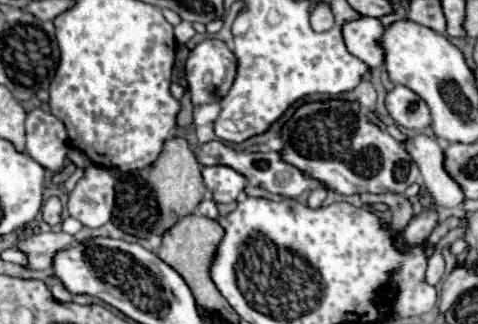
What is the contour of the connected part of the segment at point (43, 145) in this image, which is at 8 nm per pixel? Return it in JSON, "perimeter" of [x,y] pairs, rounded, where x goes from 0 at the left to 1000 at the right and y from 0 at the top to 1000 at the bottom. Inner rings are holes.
{"perimeter":[[[88,336],[63,343],[54,361],[54,472],[92,522],[121,534],[142,472],[134,380]]]}

